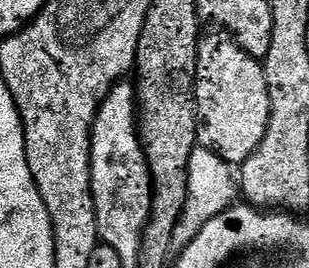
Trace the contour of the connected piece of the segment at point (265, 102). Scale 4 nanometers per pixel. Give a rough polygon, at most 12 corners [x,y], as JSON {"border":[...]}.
{"border":[[230,33],[196,45],[196,139],[239,166],[270,122],[263,63]]}

